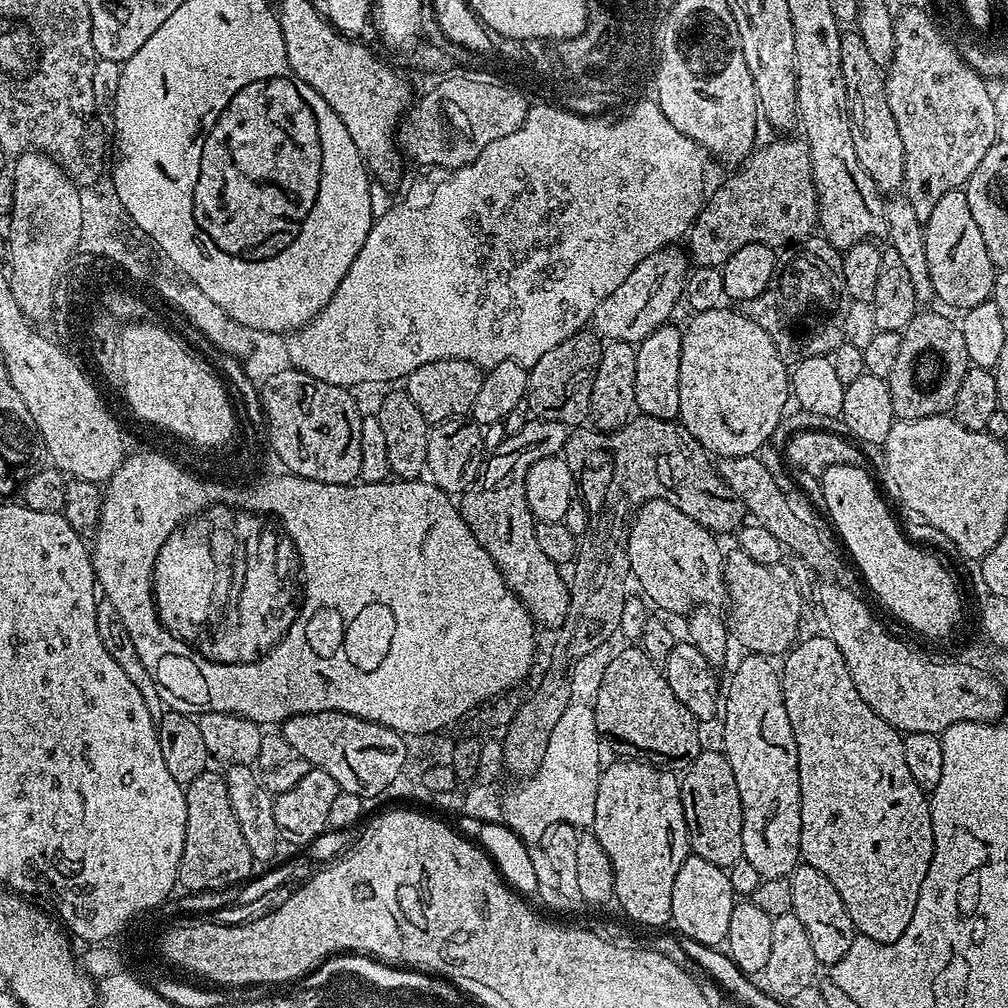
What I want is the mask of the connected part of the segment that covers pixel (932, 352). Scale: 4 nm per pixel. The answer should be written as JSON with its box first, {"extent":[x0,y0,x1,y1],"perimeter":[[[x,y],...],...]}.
{"extent":[886,311,970,420],"perimeter":[[[917,311],[916,316],[900,333],[898,362],[886,377],[894,414],[902,420],[939,416],[953,407],[962,378],[970,367],[966,341],[955,319],[940,312]]]}

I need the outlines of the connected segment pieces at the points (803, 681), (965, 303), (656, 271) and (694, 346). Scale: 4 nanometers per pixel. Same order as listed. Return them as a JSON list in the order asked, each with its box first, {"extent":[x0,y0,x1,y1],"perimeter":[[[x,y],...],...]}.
[{"extent":[780,635,934,944],"perimeter":[[[831,635],[808,636],[792,645],[783,657],[780,685],[784,688],[786,714],[790,714],[790,726],[794,730],[794,742],[798,750],[798,778],[800,779],[800,809],[802,810],[802,834],[800,835],[800,854],[803,863],[814,866],[814,870],[822,870],[826,878],[830,878],[834,890],[838,890],[842,902],[846,902],[846,910],[854,922],[857,933],[874,942],[889,944],[902,934],[906,934],[906,926],[910,926],[910,918],[914,918],[914,906],[918,906],[918,890],[922,890],[922,882],[926,882],[926,870],[930,870],[930,858],[934,854],[934,830],[932,829],[932,809],[929,797],[914,782],[910,774],[910,766],[906,766],[906,754],[902,754],[904,745],[901,733],[890,727],[866,702],[862,702],[862,694],[854,686],[854,678],[850,678],[850,670],[846,670],[846,658],[842,658],[842,650],[832,641]]]},{"extent":[923,188,998,310],"perimeter":[[[955,188],[942,194],[923,226],[933,297],[959,310],[973,308],[989,299],[998,269],[986,250],[986,242],[982,242],[982,230],[978,230],[978,222],[974,222],[974,214],[970,214],[970,202],[964,191]]]},{"extent":[590,246,690,345],"perimeter":[[[676,246],[659,248],[654,254],[642,258],[634,270],[630,270],[630,278],[610,294],[610,298],[602,298],[598,302],[598,310],[594,310],[590,321],[591,331],[605,341],[625,340],[627,344],[637,345],[652,333],[655,328],[662,327],[673,319],[672,311],[682,300],[684,277],[690,271],[690,260]]]},{"extent":[678,306,790,458],"perimeter":[[[728,306],[719,308],[711,308],[710,310],[702,310],[695,314],[689,315],[688,325],[682,328],[682,358],[680,359],[680,369],[678,370],[678,402],[680,403],[679,423],[683,424],[686,430],[690,430],[690,434],[694,434],[694,438],[707,450],[713,457],[723,458],[725,456],[754,456],[761,450],[760,447],[764,443],[771,441],[779,426],[780,417],[786,412],[790,404],[790,368],[784,357],[778,354],[778,350],[774,346],[774,342],[770,338],[770,334],[766,334],[766,330],[762,330],[762,326],[758,326],[758,322],[754,322],[749,316],[745,316],[743,311],[736,310],[731,312]]]}]

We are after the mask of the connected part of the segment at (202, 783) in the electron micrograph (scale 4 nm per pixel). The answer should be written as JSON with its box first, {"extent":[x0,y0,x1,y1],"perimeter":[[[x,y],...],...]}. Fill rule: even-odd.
{"extent":[179,770,254,893],"perimeter":[[[215,770],[198,774],[198,778],[194,778],[194,782],[184,788],[184,797],[186,842],[182,846],[179,887],[184,887],[189,893],[207,892],[224,890],[232,886],[228,884],[239,885],[247,881],[253,875],[254,861],[234,811],[231,810],[225,777]]]}

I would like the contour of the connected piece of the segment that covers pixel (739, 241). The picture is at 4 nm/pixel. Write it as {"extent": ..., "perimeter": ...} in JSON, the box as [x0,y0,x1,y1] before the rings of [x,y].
{"extent":[686,139,818,268],"perimeter":[[[803,139],[772,140],[769,144],[761,143],[752,155],[735,169],[733,176],[728,176],[704,201],[704,207],[696,216],[696,221],[686,233],[688,240],[687,255],[691,263],[698,268],[720,268],[734,254],[747,244],[765,244],[773,250],[803,242],[813,235],[818,228],[818,198],[812,177],[812,163],[807,143]]]}

